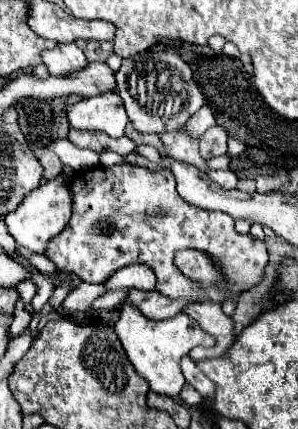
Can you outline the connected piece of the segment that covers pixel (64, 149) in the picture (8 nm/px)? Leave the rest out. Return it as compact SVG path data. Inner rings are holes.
M60 139L60 141L54 141L50 145L50 149L62 159L64 165L72 167L72 171L84 171L84 169L90 169L90 167L98 167L98 153L92 153L88 149L80 149L76 147L70 139Z

